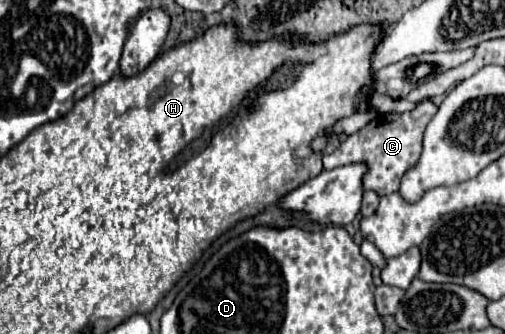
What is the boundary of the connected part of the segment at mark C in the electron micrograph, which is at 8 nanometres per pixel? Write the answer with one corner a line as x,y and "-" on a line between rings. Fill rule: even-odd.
425,100
415,106
411,112
403,114
383,114
369,122
363,130
351,134
337,150
323,156
323,166
327,170
337,166
347,166
355,162
367,164
367,174
363,176
363,190
373,190
379,196
391,194
399,190
399,182
415,162
419,162
419,154
423,150
423,130
427,122
435,116
437,106
431,100

